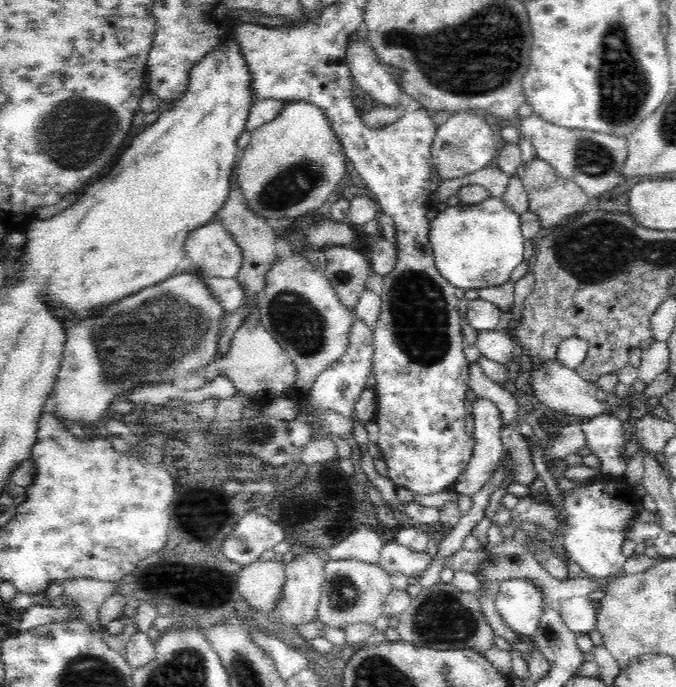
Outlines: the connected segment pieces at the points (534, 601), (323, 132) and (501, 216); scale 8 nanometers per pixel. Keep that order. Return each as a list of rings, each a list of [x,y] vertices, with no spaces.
[[[511,578],[511,580],[500,583],[500,591],[495,597],[495,608],[500,613],[500,617],[506,621],[510,629],[514,630],[520,637],[522,635],[530,638],[538,628],[540,616],[544,612],[545,593],[539,590],[539,586],[527,578]]]
[[[306,100],[288,101],[276,118],[252,130],[250,142],[240,151],[236,181],[254,213],[266,220],[295,219],[329,206],[328,198],[346,175],[344,156],[322,107]]]
[[[490,197],[476,204],[457,204],[449,206],[445,211],[438,212],[437,217],[431,220],[430,245],[434,259],[436,259],[436,269],[452,286],[463,288],[470,295],[473,295],[479,288],[495,287],[510,281],[510,274],[516,266],[520,266],[523,261],[524,238],[522,225],[520,225],[520,215],[506,205],[502,197]]]

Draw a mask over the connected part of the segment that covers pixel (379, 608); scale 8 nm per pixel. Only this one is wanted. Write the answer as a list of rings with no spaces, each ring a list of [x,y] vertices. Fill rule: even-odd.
[[[329,559],[325,566],[325,581],[316,620],[334,628],[344,629],[358,622],[374,624],[384,615],[383,606],[393,590],[393,585],[390,575],[383,568],[356,559]]]

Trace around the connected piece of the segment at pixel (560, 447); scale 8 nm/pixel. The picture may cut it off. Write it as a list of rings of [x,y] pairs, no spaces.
[[[572,421],[561,428],[558,438],[543,448],[543,458],[548,467],[549,461],[565,459],[568,454],[576,454],[586,447],[586,435],[582,435],[579,422]]]

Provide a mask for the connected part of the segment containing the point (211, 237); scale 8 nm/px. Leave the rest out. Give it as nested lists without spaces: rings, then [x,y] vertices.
[[[216,218],[192,230],[186,239],[185,251],[194,268],[212,277],[234,278],[244,262],[240,245]]]

